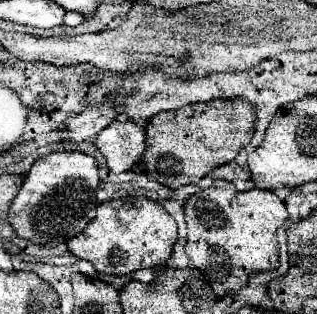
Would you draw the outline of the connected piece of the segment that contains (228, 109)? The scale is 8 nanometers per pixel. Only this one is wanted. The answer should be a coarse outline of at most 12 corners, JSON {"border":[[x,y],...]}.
{"border":[[244,97],[184,105],[146,125],[144,171],[172,189],[252,141]]}

